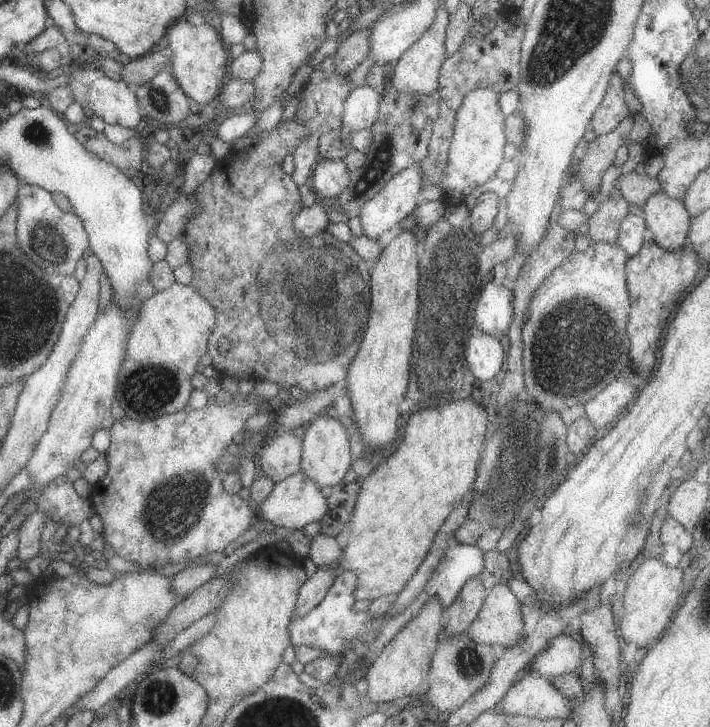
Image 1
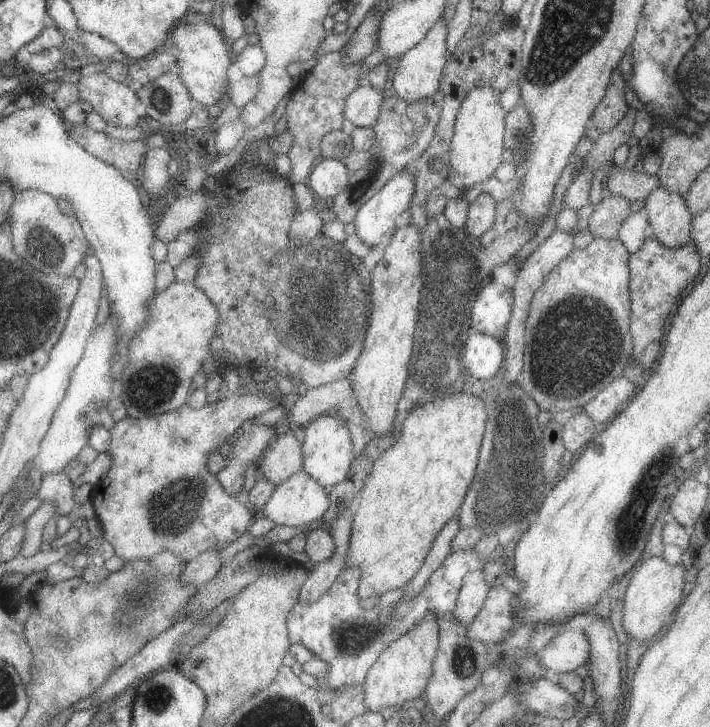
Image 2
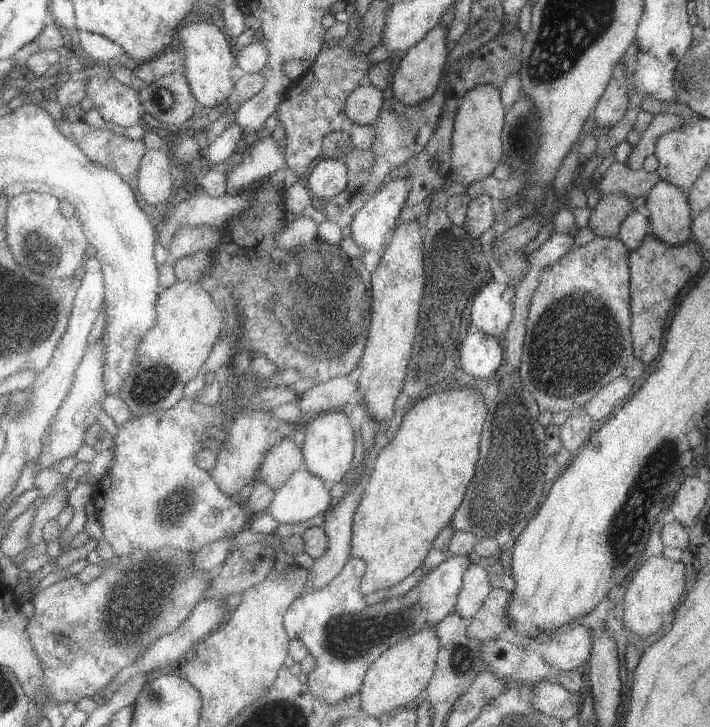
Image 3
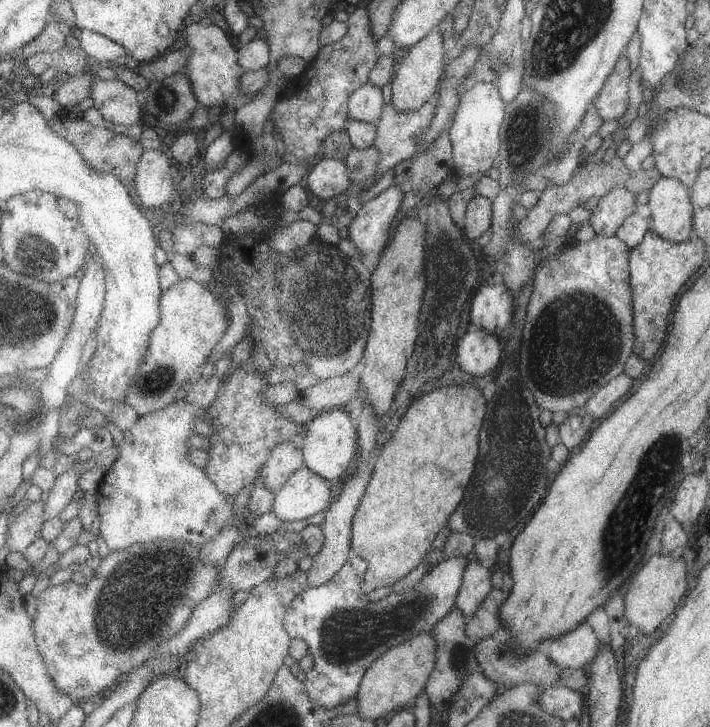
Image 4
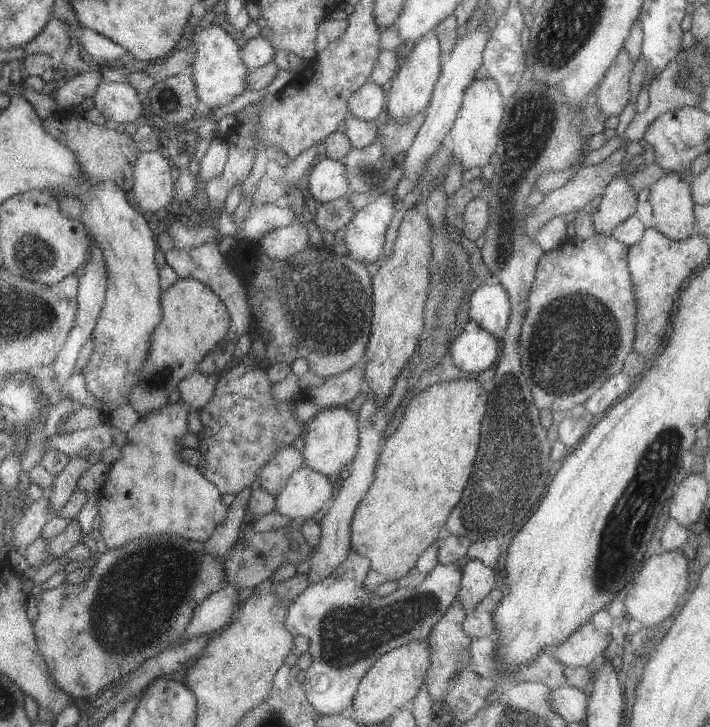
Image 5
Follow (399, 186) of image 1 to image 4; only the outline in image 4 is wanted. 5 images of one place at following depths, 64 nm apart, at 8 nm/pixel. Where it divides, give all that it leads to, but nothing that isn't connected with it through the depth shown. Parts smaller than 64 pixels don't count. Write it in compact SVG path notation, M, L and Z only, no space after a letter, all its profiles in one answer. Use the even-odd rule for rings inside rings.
M397 184L381 190L373 200L361 204L347 226L347 240L361 256L365 252L381 256L389 240L389 228L403 200L403 192Z

